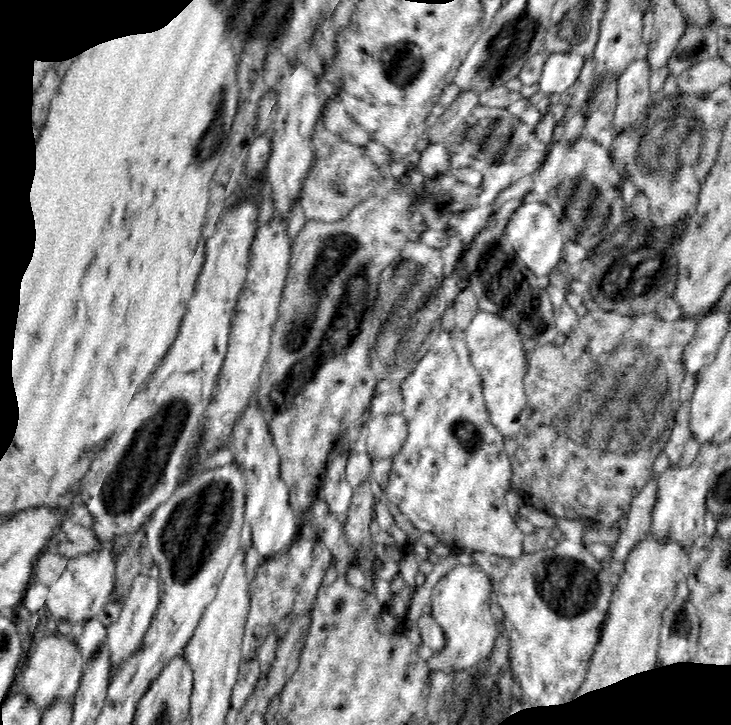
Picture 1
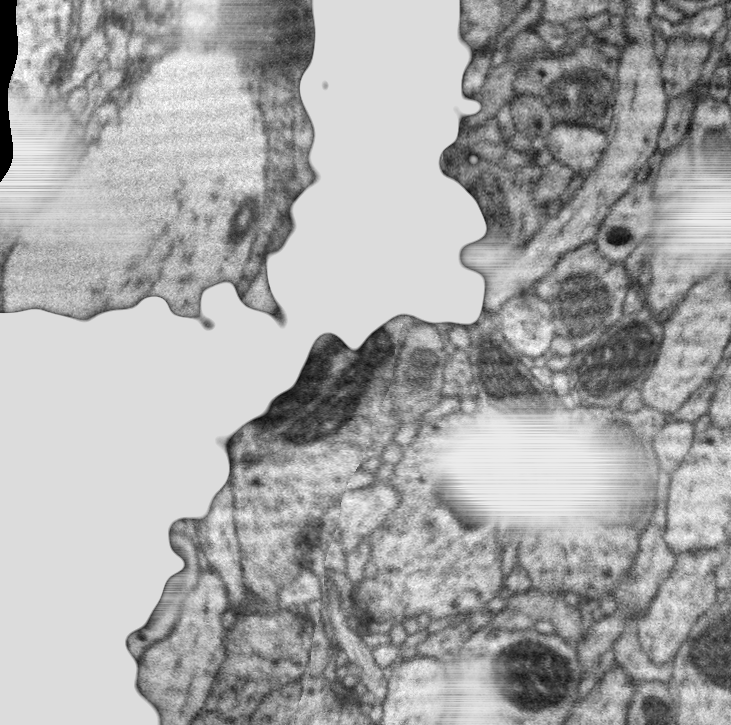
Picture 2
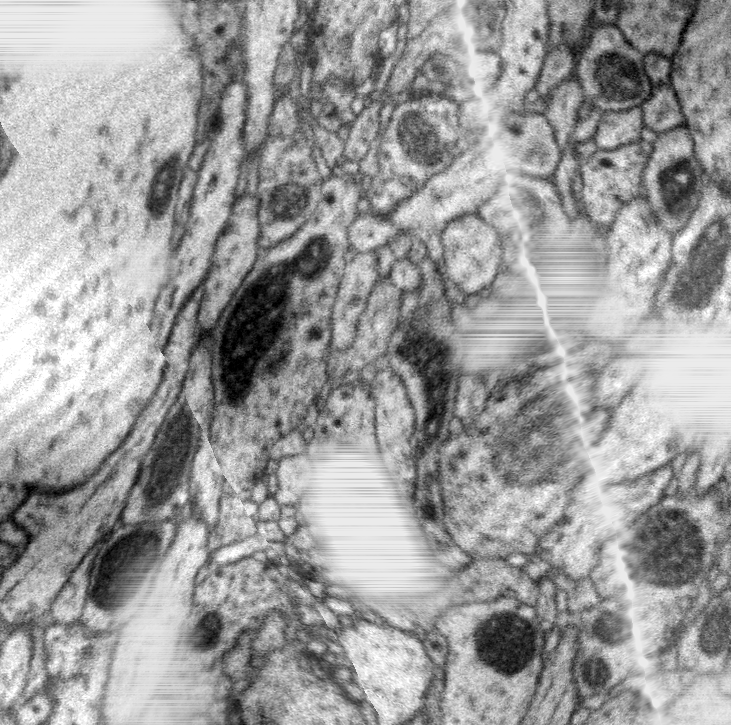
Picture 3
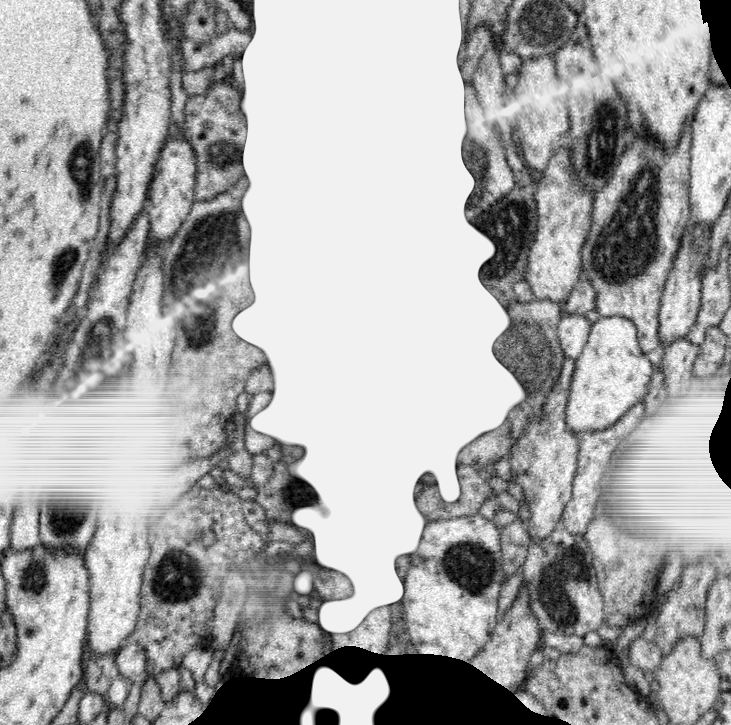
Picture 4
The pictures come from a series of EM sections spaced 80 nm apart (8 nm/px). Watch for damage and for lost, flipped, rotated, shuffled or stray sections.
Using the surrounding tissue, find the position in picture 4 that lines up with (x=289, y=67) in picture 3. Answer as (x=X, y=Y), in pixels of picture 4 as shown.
(x=209, y=30)

